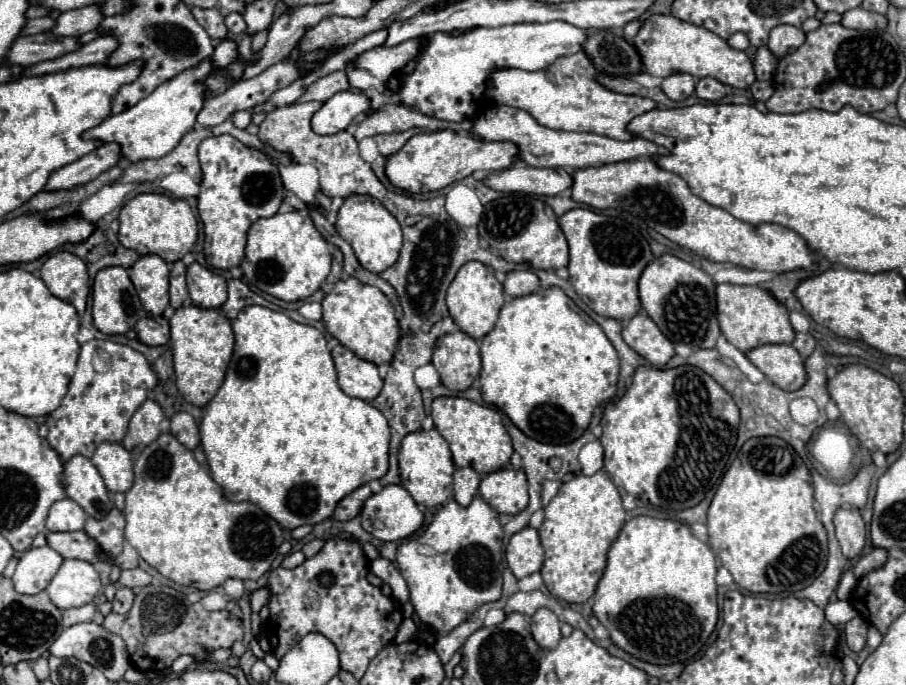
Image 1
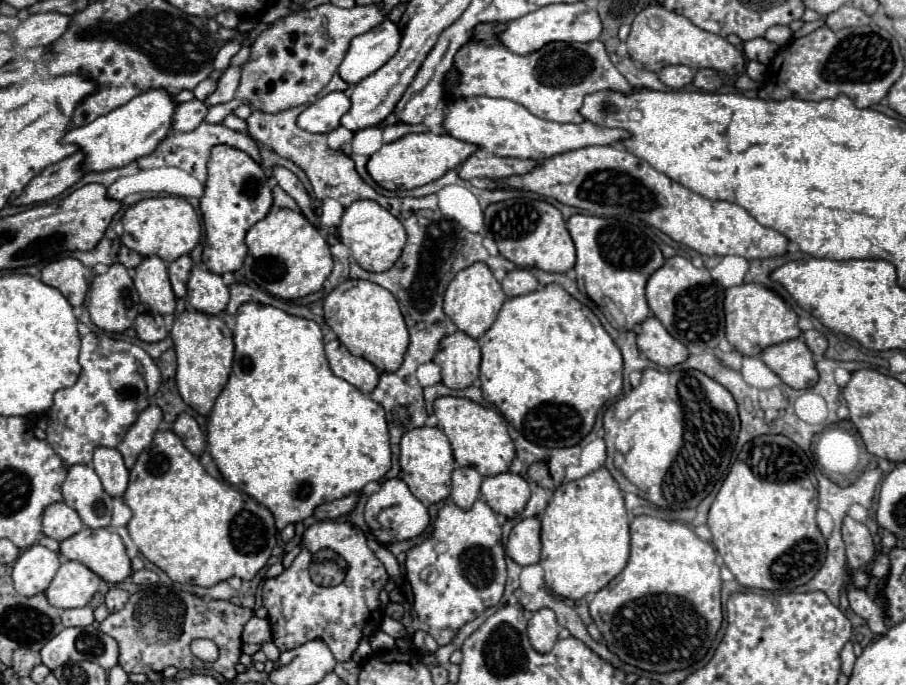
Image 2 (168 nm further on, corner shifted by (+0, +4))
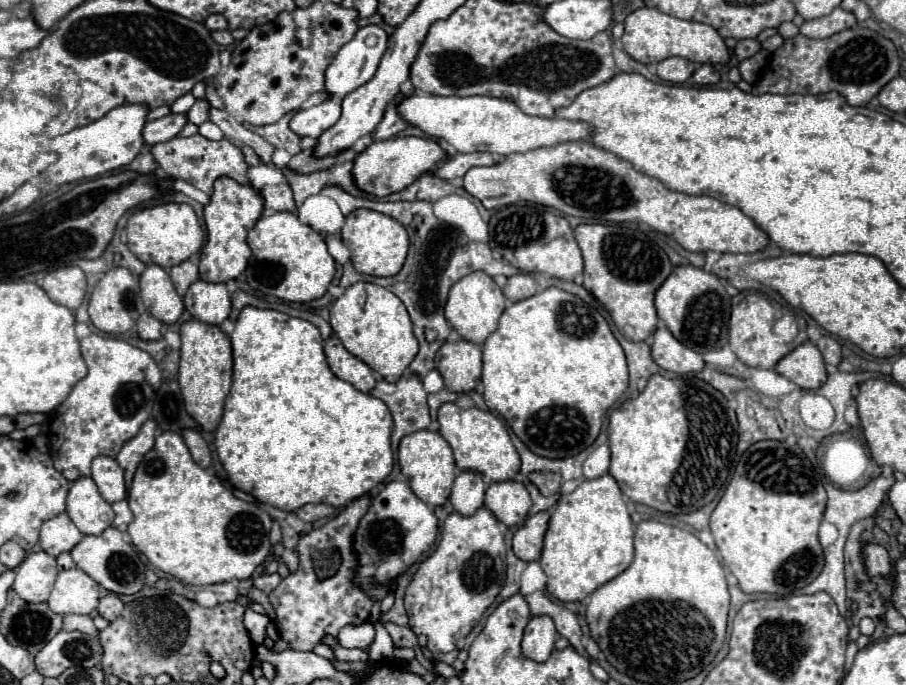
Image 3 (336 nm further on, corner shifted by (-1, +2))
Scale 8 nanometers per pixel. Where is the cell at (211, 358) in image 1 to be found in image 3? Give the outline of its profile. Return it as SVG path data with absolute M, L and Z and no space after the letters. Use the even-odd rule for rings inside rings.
M186 321L180 327L182 357L180 357L180 391L184 397L186 411L204 431L214 431L224 411L224 399L232 385L232 345L230 339L220 331L218 325L202 321Z

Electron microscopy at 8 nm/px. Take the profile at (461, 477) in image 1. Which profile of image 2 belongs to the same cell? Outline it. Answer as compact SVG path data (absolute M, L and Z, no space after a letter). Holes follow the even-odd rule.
M457 467L453 471L451 497L461 509L469 509L479 499L479 487L483 477L473 467Z

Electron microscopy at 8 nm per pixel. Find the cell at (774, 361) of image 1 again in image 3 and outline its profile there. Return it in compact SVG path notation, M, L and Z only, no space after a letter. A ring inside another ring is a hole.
M810 341L798 345L786 355L776 365L776 371L806 391L816 391L826 383L826 363L818 347Z

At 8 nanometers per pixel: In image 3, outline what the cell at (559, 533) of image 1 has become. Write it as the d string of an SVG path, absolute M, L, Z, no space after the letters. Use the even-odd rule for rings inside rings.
M604 475L600 479L582 481L572 493L560 495L558 509L550 517L550 525L544 537L544 549L540 557L540 565L548 575L546 589L558 601L582 601L586 595L596 591L600 585L608 583L616 575L628 569L634 559L634 523L626 509L626 499L614 481L612 475Z

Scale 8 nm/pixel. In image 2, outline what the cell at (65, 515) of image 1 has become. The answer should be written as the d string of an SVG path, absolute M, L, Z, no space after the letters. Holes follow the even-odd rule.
M63 501L53 503L45 509L45 515L43 515L43 533L45 535L49 535L57 541L63 541L81 529L83 529L81 517L77 515L77 511L73 511Z

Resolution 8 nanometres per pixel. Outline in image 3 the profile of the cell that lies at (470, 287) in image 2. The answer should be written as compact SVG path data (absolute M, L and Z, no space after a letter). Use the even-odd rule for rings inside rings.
M474 271L452 285L444 315L462 339L482 345L488 339L488 335L494 333L494 329L498 329L498 319L504 309L506 309L506 297L502 289L484 271Z

